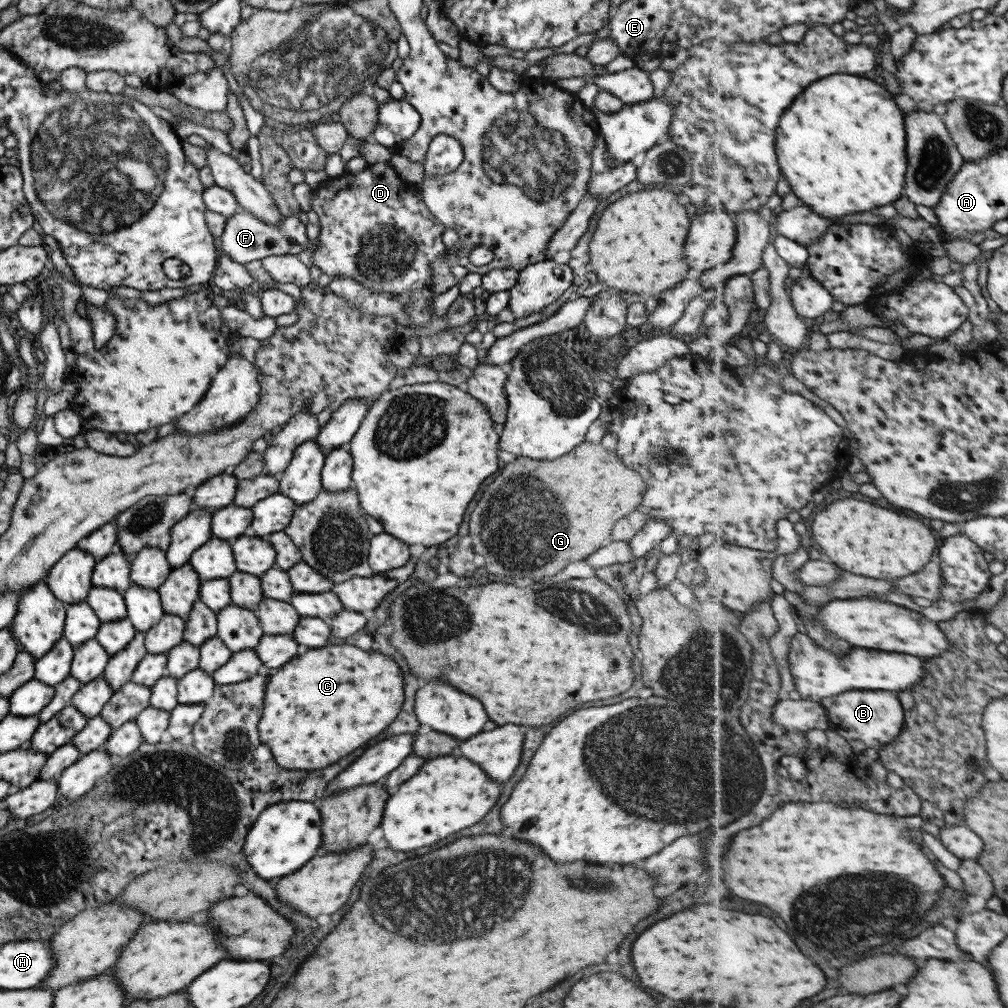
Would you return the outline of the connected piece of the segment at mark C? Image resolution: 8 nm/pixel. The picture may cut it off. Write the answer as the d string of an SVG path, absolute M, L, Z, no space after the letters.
M323 646L323 648L308 649L301 655L295 655L289 659L285 664L282 664L277 673L269 675L269 680L266 682L265 692L263 695L263 710L257 723L257 734L259 743L265 744L273 756L273 760L285 768L285 770L317 770L317 768L325 768L333 762L337 762L339 758L347 756L349 752L353 752L355 748L359 748L363 742L367 742L369 738L377 736L379 732L384 731L385 728L391 724L395 715L399 713L402 705L403 696L403 682L401 682L401 672L397 668L397 664L393 660L389 660L387 656L381 656L381 652L361 652L355 646Z

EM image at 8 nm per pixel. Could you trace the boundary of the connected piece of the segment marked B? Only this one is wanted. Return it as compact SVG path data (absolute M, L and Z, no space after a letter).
M851 690L841 695L829 696L820 702L829 717L830 728L835 728L847 740L860 740L866 748L880 748L898 740L906 724L897 694L888 690Z

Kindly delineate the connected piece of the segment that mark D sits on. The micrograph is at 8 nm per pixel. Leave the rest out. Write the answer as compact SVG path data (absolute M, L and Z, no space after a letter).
M389 163L367 164L367 168L358 174L345 171L338 178L330 178L323 186L310 190L310 200L311 210L319 217L319 234L315 240L307 240L307 248L301 250L300 257L307 266L314 264L329 277L349 277L371 292L396 294L406 299L411 291L428 289L431 263L437 255L445 257L449 268L457 264L461 244L455 242L449 248L445 246L441 235L446 228L425 209L421 190L403 184Z

